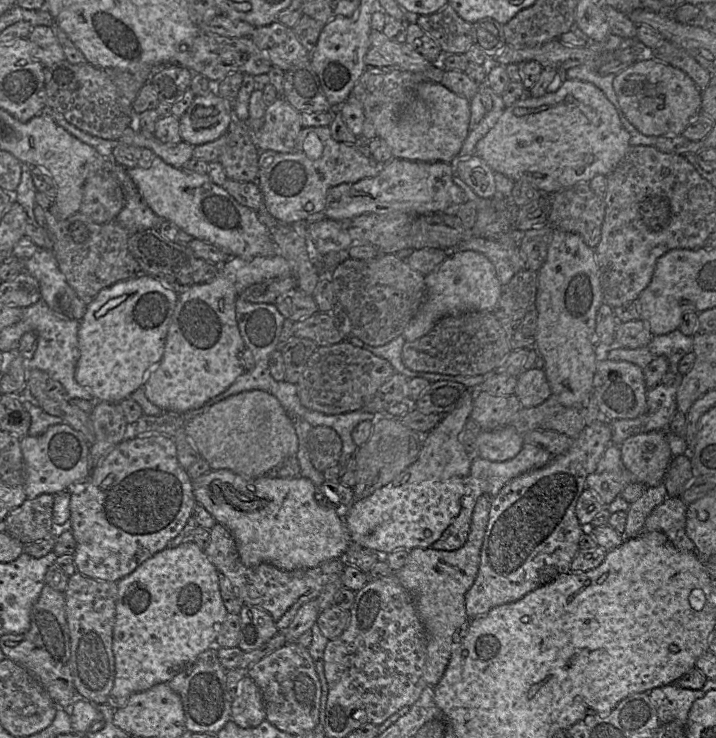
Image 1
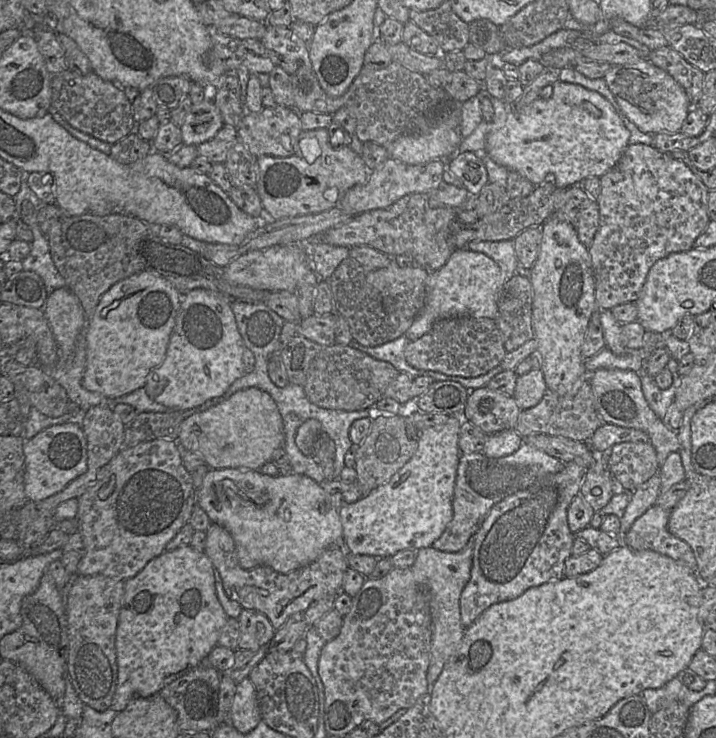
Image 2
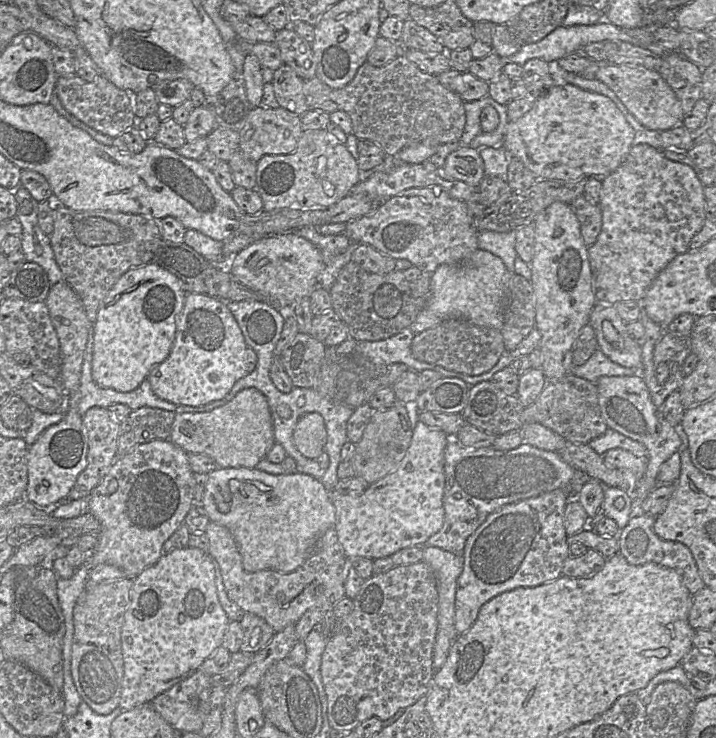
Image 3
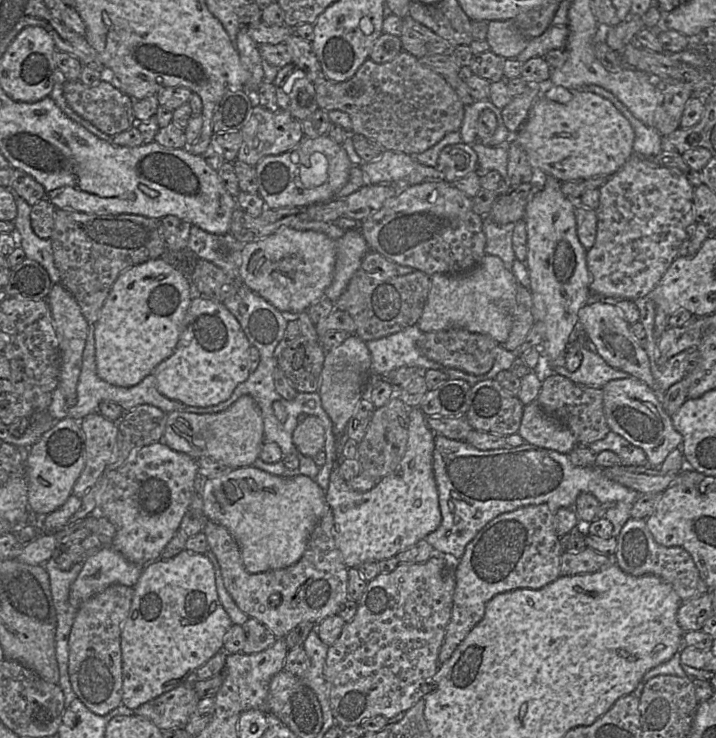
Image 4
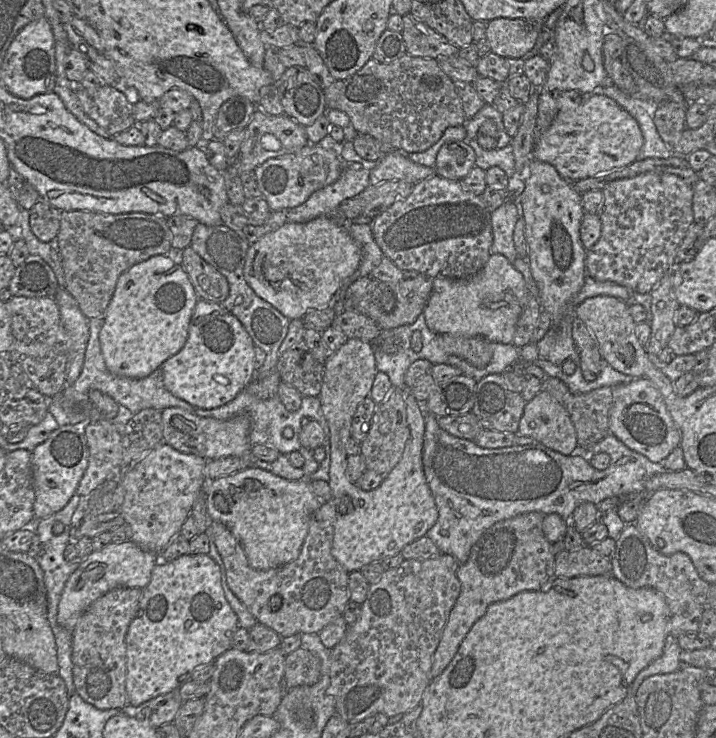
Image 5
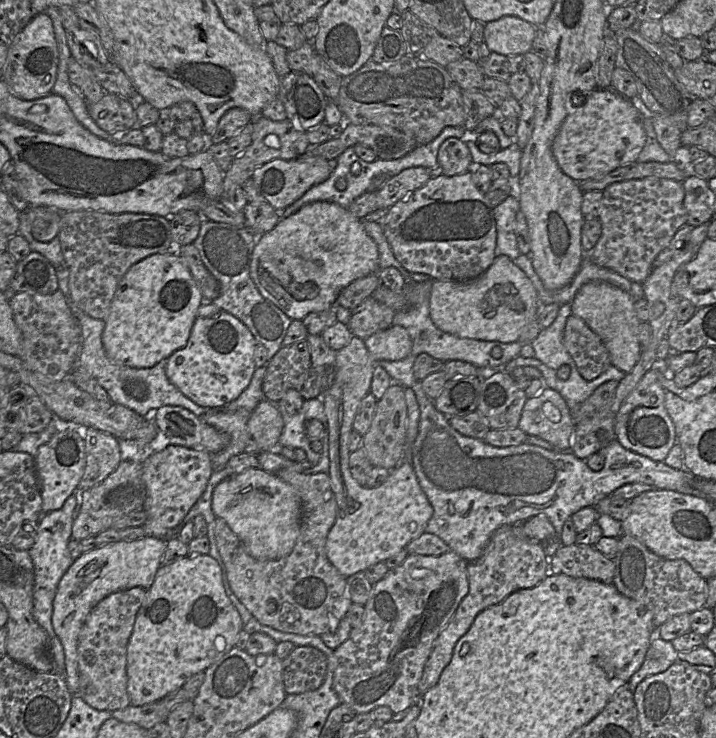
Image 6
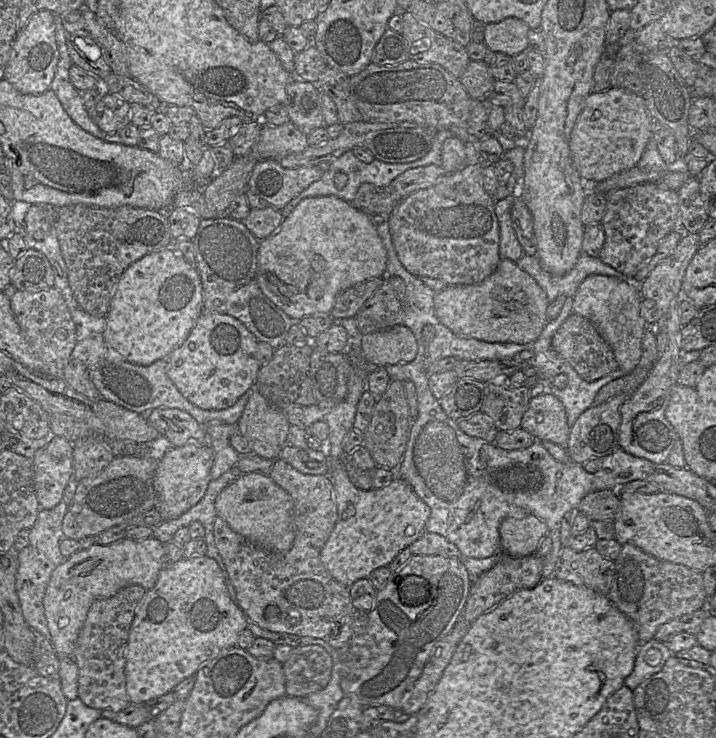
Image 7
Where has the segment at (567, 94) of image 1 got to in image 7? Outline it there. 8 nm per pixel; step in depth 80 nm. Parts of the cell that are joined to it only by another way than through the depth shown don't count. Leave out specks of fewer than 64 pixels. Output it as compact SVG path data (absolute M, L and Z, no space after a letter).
M610 87L602 92L591 92L577 118L570 135L570 151L574 166L585 183L595 184L614 174L635 167L653 137L653 119L642 96L627 89Z

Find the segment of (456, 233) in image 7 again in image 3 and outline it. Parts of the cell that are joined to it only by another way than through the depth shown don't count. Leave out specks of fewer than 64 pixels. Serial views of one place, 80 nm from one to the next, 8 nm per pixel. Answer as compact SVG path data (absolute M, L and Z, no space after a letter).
M432 185L424 188L410 188L387 199L386 201L379 204L378 207L371 213L346 223L347 225L345 229L345 234L353 243L368 244L377 249L378 251L382 252L383 254L386 254L396 260L408 260L414 266L432 275L440 265L456 264L478 249L479 232L475 228L473 220L474 218L468 213L466 202L452 198L442 186Z

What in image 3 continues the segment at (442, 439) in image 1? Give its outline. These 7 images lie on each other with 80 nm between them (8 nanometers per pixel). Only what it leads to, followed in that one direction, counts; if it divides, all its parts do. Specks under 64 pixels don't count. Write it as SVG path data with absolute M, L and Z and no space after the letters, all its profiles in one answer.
M418 421L413 427L411 444L400 464L388 475L371 484L361 495L331 494L335 507L335 531L348 560L369 558L372 560L390 557L401 549L426 546L427 540L444 524L445 492L444 452L450 437L440 429L429 428Z

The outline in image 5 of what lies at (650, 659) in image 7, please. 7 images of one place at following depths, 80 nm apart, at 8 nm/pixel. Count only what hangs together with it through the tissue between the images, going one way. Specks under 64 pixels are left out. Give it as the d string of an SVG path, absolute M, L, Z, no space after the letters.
M668 636L662 655L637 674L633 683L629 687L628 694L636 697L637 691L642 682L652 675L667 674L680 669L679 655L681 651L682 650L677 643L677 638Z

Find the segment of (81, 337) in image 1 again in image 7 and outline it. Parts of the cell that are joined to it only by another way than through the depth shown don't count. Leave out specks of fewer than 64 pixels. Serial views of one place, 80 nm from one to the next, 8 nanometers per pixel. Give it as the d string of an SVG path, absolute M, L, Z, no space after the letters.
M164 248L151 252L132 263L117 283L106 315L104 338L108 346L126 361L149 366L170 353L186 340L203 312L203 293L199 274L176 251Z

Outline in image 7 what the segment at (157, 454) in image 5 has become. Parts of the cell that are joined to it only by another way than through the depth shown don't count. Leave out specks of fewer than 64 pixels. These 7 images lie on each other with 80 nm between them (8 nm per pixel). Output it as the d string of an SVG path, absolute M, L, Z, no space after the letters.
M187 443L165 453L158 461L154 476L156 492L154 509L158 511L163 521L180 517L202 499L211 480L212 465L213 451L204 444Z

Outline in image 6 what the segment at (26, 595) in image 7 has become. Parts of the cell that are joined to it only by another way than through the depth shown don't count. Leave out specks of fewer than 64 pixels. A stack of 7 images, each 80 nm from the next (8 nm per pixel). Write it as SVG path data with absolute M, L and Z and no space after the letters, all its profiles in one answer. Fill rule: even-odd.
M72 494L60 509L43 514L38 521L35 542L28 551L34 565L33 617L49 636L50 657L54 663L54 669L63 677L65 676L65 653L63 645L52 626L52 613L53 601L59 582L75 560L71 557L67 548L68 542L72 539L71 533L75 506L76 498ZM56 523L62 523L62 529L51 532L51 527Z

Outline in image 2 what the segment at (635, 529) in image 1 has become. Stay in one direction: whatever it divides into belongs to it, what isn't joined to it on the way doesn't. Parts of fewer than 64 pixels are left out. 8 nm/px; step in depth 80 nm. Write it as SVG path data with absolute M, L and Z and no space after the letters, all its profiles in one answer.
M659 472L654 474L649 480L635 490L623 516L620 519L619 538L622 541L623 536L625 536L625 534L630 530L636 519L656 504L656 500L660 493L661 482Z

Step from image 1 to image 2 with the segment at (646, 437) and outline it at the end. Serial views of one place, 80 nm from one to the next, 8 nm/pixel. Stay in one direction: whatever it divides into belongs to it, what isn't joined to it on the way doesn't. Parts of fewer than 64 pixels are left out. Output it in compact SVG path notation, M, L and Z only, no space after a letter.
M650 441L622 442L612 446L607 453L607 463L617 481L617 489L632 491L631 496L660 469Z

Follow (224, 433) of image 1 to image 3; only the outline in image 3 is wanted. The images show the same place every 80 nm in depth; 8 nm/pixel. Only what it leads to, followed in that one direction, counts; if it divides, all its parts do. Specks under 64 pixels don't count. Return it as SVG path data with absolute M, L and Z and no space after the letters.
M255 388L239 391L231 401L208 412L176 413L169 440L186 453L211 457L218 468L255 468L276 443L269 404Z

